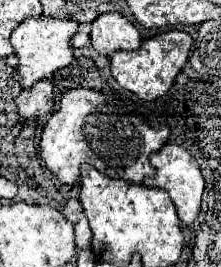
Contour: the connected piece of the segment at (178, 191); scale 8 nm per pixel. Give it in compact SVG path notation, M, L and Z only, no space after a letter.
M165 144L161 150L153 152L153 156L149 156L151 166L155 168L155 176L145 178L143 184L145 186L153 186L153 188L163 188L169 192L169 198L173 200L179 220L183 224L191 224L197 214L199 214L199 206L201 206L201 194L203 194L203 176L199 170L197 160L193 158L191 152L187 152L185 148L177 146L177 144Z

